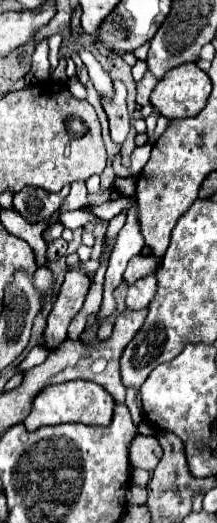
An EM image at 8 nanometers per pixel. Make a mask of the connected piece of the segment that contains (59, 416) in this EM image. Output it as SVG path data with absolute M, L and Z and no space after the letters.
M71 380L55 386L47 386L37 394L33 400L33 410L25 418L25 428L27 430L37 430L47 424L63 424L63 422L79 422L79 424L89 424L89 426L109 426L113 420L113 408L115 400L113 396L99 384L89 382L89 380Z

